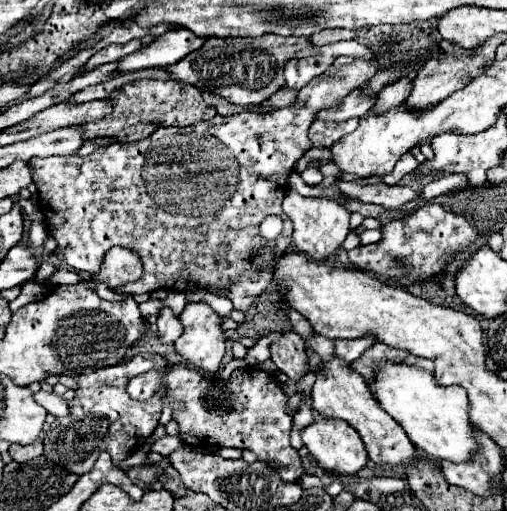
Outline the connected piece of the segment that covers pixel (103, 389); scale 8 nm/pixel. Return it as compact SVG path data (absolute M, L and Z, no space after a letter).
M139 353L127 363L103 367L91 375L79 377L75 399L69 401L69 415L51 423L51 429L43 441L43 455L53 463L61 463L61 467L69 467L69 471L77 471L77 475L87 473L101 451L111 453L117 465L131 457L131 453L137 451L155 431L161 417L161 399L165 391L159 391L149 401L135 401L127 395L125 387L131 377L163 365L167 365L167 361L161 355Z

